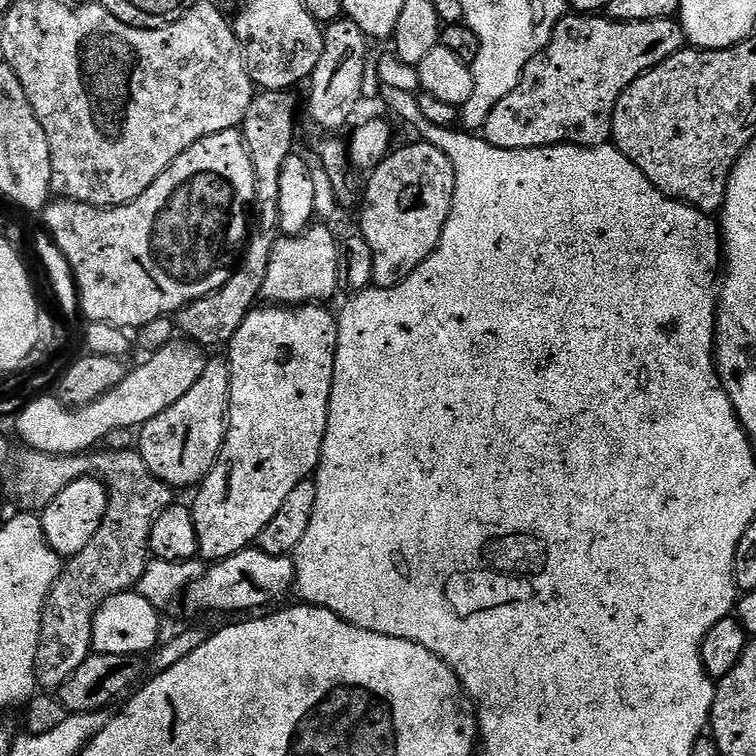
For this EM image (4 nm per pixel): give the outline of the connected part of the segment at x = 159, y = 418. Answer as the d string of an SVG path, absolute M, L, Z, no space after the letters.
M209 359L206 370L174 406L162 410L153 420L149 420L138 432L138 451L153 474L162 482L172 485L173 489L191 489L205 480L208 471L216 464L218 454L224 445L224 434L228 430L228 399L230 398L230 370L227 359Z

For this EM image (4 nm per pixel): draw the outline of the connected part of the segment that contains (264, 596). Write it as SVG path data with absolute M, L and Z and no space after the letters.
M249 546L230 558L215 561L202 578L184 589L182 601L192 610L252 614L272 606L267 604L282 599L287 592L291 593L295 583L296 565L291 555L275 556L266 554L258 546Z

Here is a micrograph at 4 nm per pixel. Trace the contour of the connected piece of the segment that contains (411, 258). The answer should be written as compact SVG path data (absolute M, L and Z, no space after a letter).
M427 142L415 143L389 151L384 161L371 169L369 176L372 177L367 177L366 189L363 191L364 213L360 216L359 231L374 254L372 284L377 288L393 288L407 276L414 274L414 270L418 270L418 266L422 266L422 262L426 262L426 258L430 258L430 254L434 254L434 250L440 245L442 230L452 213L456 175L450 158L438 146Z

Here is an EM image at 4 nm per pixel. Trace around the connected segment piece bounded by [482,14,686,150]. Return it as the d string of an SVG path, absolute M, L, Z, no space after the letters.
M566 14L556 24L550 41L526 66L518 86L490 110L482 129L483 139L505 148L551 148L553 144L577 144L579 148L594 148L609 143L612 135L612 115L618 98L642 74L658 67L685 47L684 29L675 19L650 22L618 22L604 14Z

